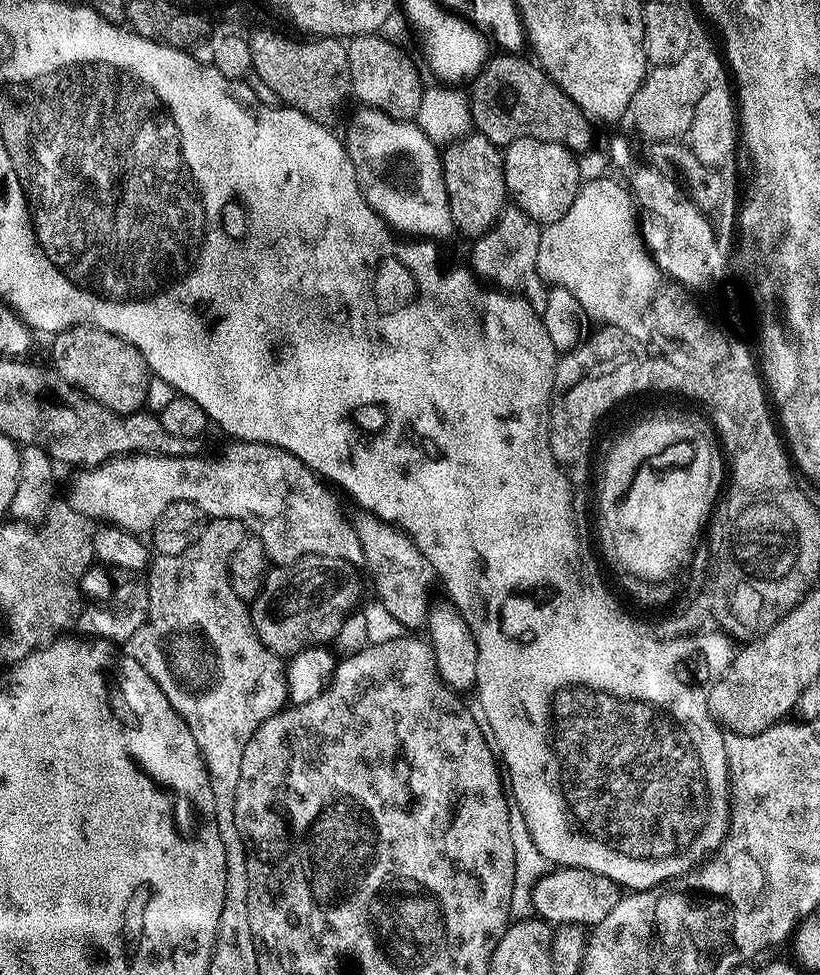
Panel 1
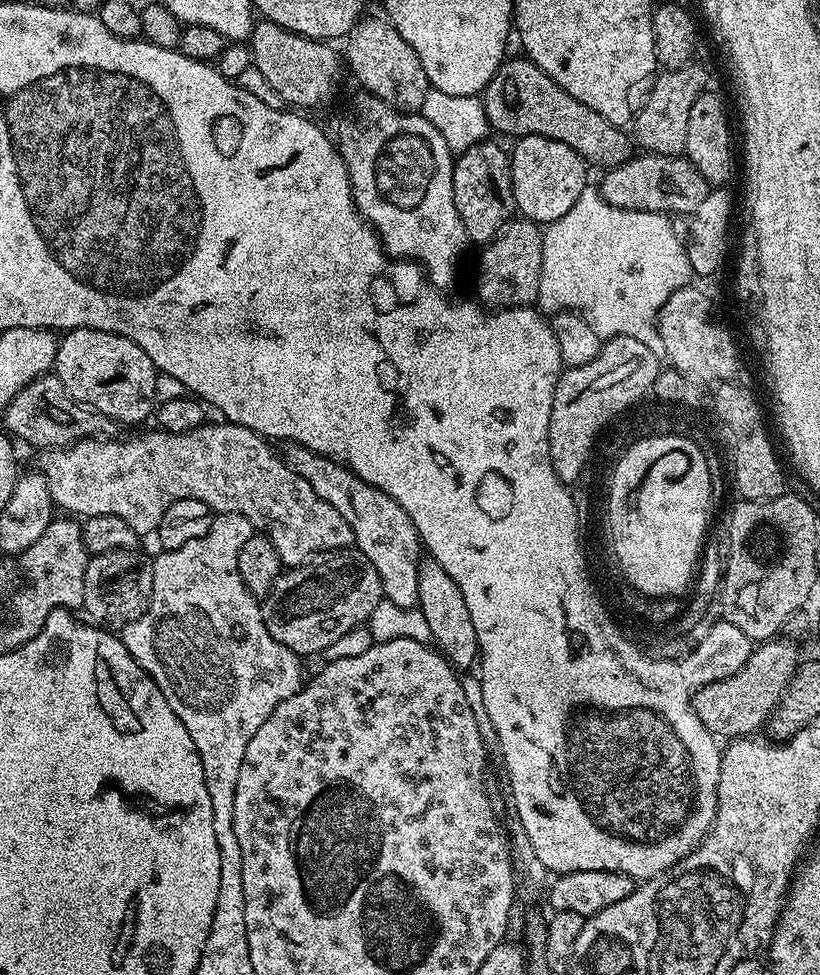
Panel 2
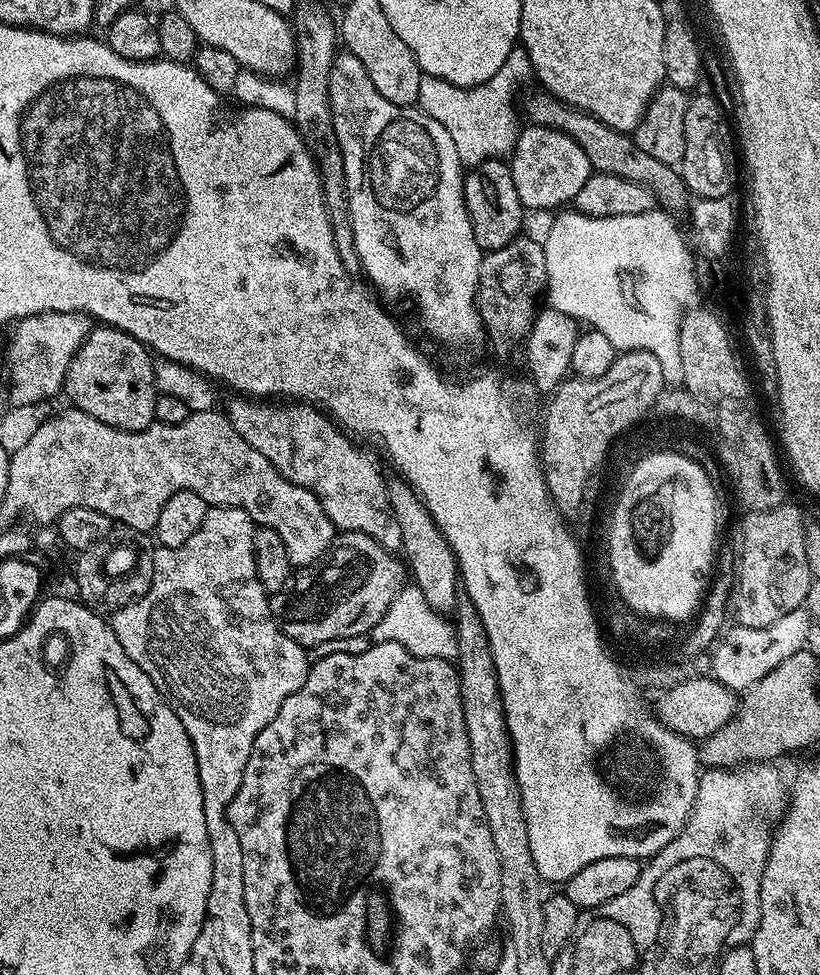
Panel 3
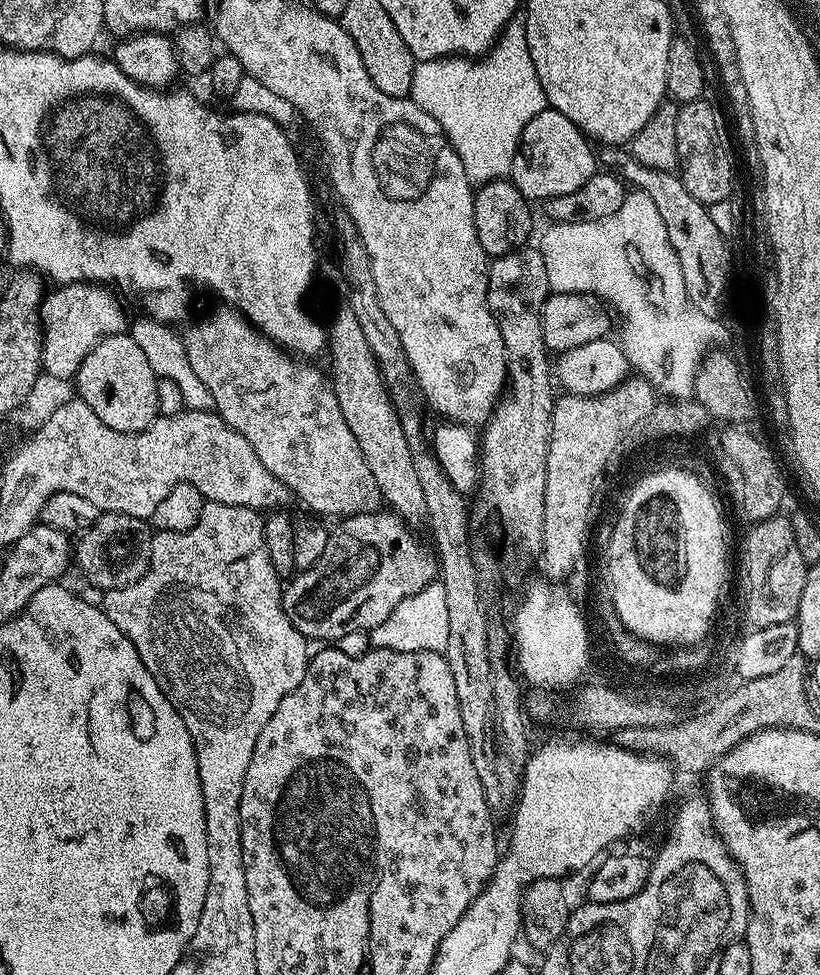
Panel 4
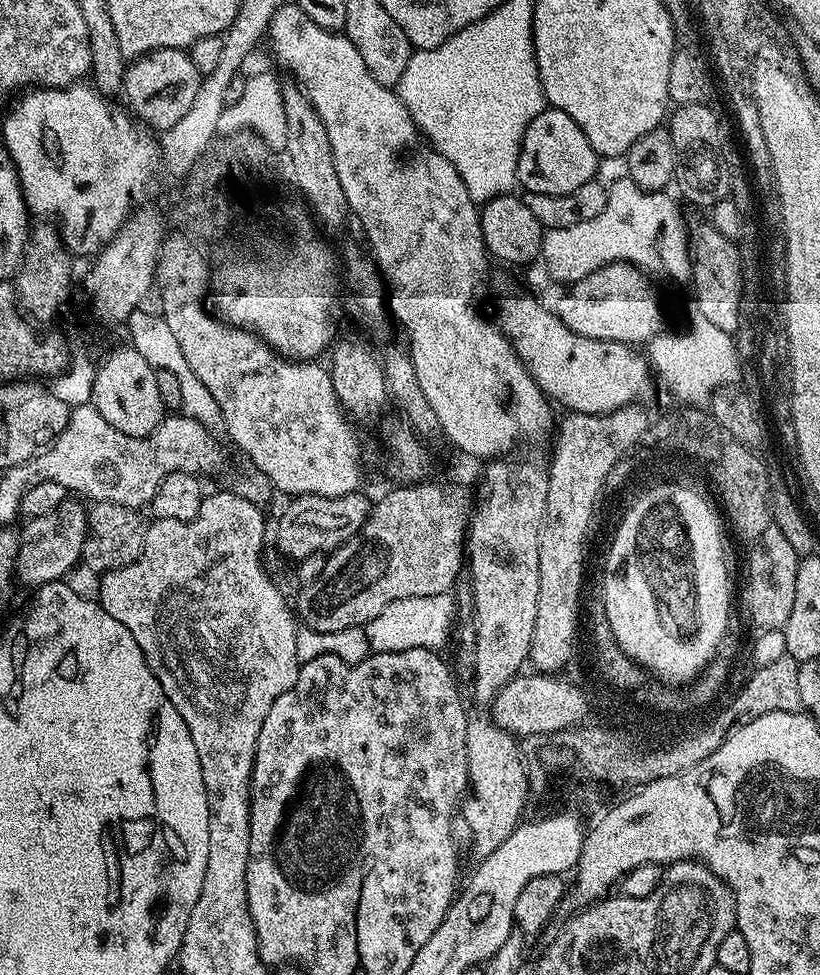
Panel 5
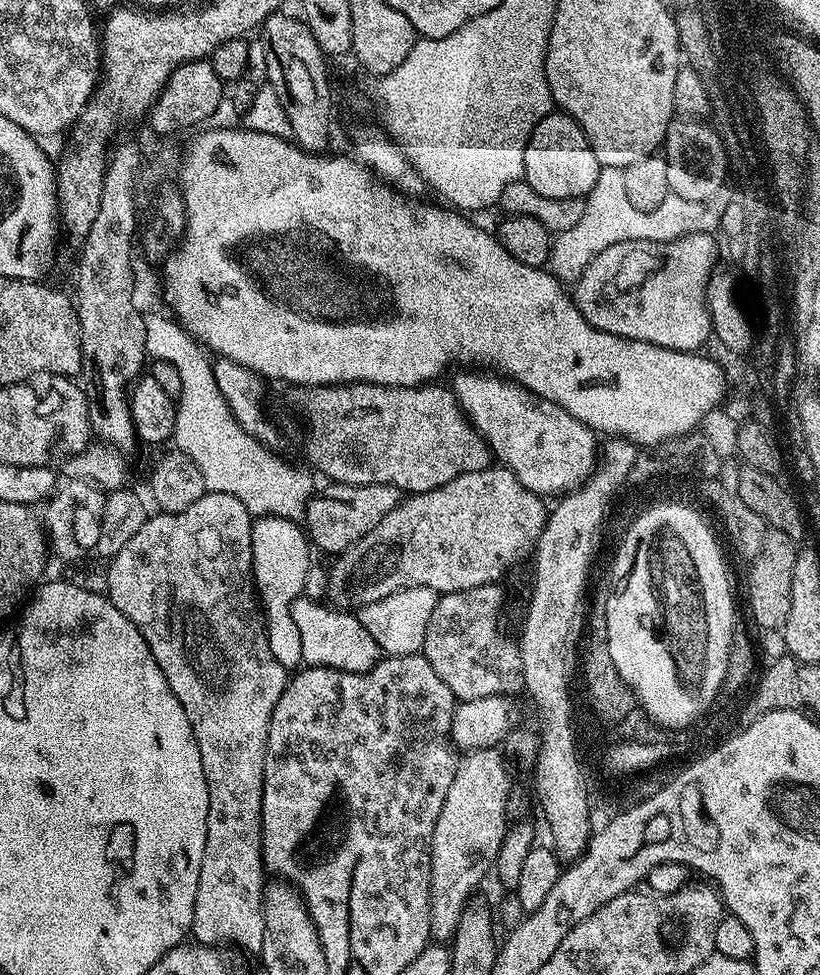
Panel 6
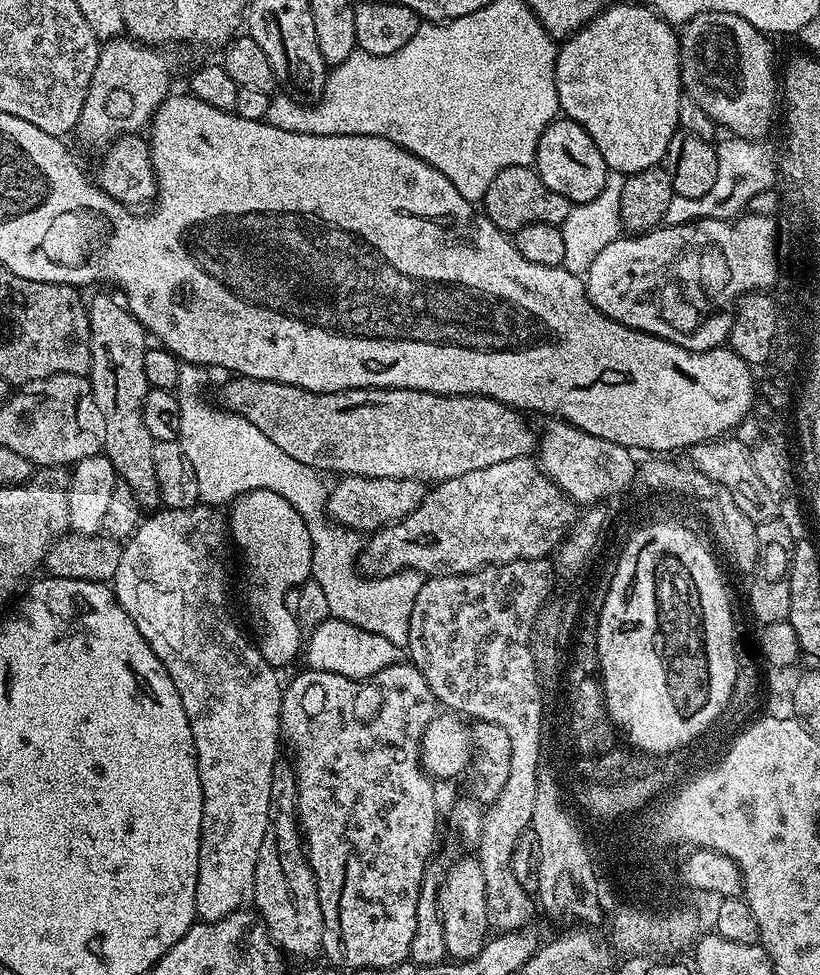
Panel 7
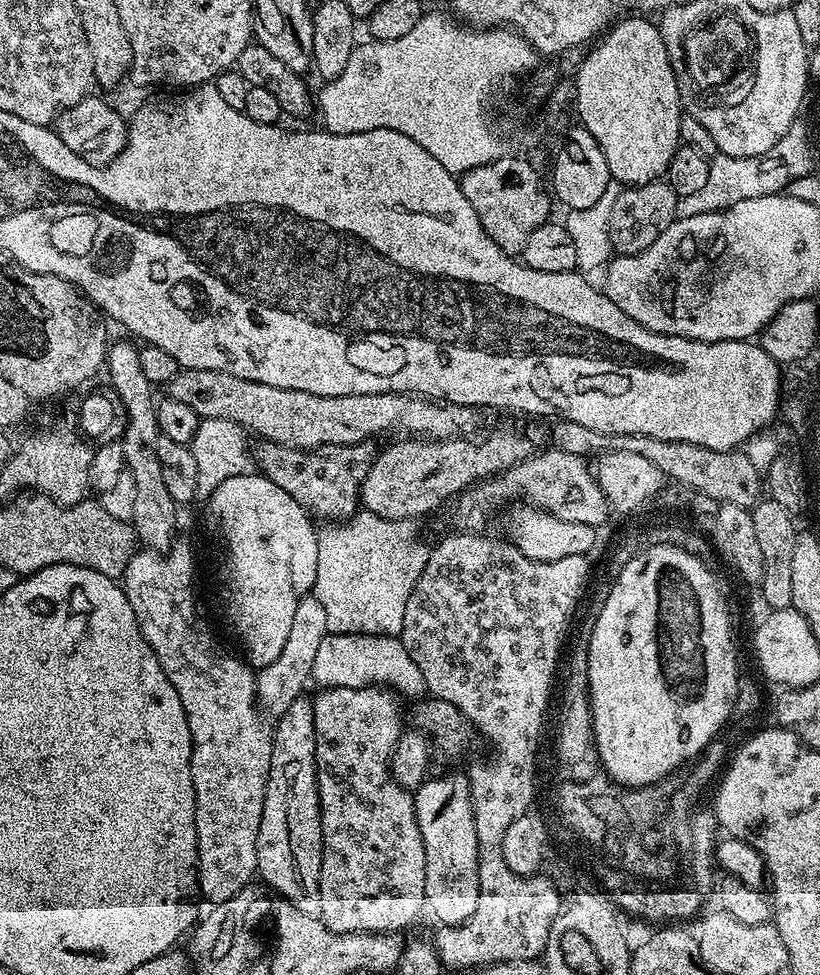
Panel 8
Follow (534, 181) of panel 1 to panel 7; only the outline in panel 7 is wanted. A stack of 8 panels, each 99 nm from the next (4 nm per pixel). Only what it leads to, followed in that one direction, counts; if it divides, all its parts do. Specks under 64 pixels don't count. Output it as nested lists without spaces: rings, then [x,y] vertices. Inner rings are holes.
[[[567,118],[553,119],[546,126],[536,143],[534,167],[542,182],[546,182],[554,194],[562,194],[562,198],[571,200],[576,206],[591,205],[592,200],[602,194],[610,175],[608,163],[602,154],[598,154],[598,146],[594,146],[590,134]]]

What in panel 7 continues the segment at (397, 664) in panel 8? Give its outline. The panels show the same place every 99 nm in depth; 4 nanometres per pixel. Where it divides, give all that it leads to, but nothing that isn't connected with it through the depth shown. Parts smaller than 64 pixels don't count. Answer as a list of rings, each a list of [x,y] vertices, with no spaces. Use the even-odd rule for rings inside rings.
[[[331,618],[307,633],[306,656],[307,652],[307,667],[311,671],[342,674],[342,678],[351,680],[365,680],[402,660],[402,649],[387,638],[382,638],[382,634],[370,634],[370,630],[362,630],[358,626],[350,626],[350,622]]]

